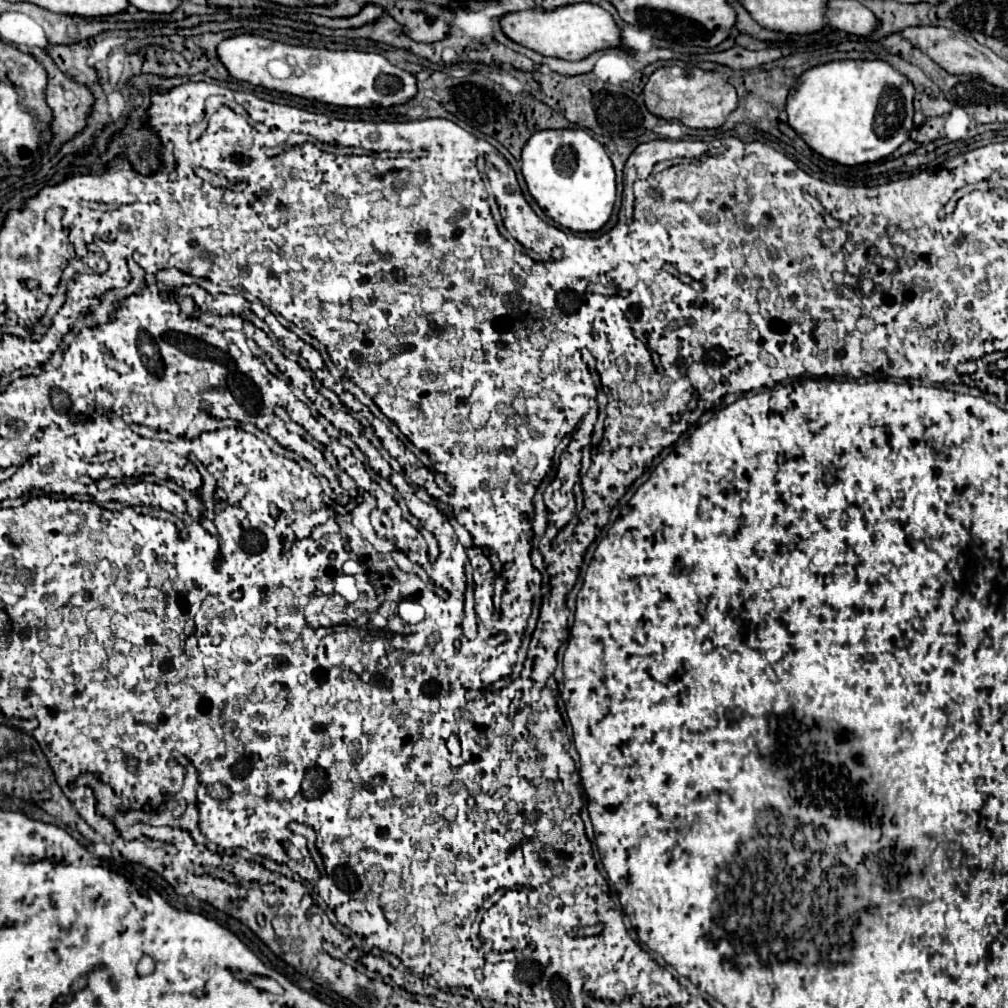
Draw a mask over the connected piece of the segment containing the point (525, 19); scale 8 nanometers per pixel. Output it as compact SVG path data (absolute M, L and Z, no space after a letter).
M587 2L569 4L551 12L545 12L541 8L511 12L501 18L501 28L517 44L531 48L543 56L555 56L563 60L583 60L593 52L623 46L621 28L615 24L613 16L601 6Z

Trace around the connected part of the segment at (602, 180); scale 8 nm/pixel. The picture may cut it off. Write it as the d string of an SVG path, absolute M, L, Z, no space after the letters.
M539 130L523 148L521 172L541 210L571 232L597 232L613 212L615 170L605 148L585 130Z

